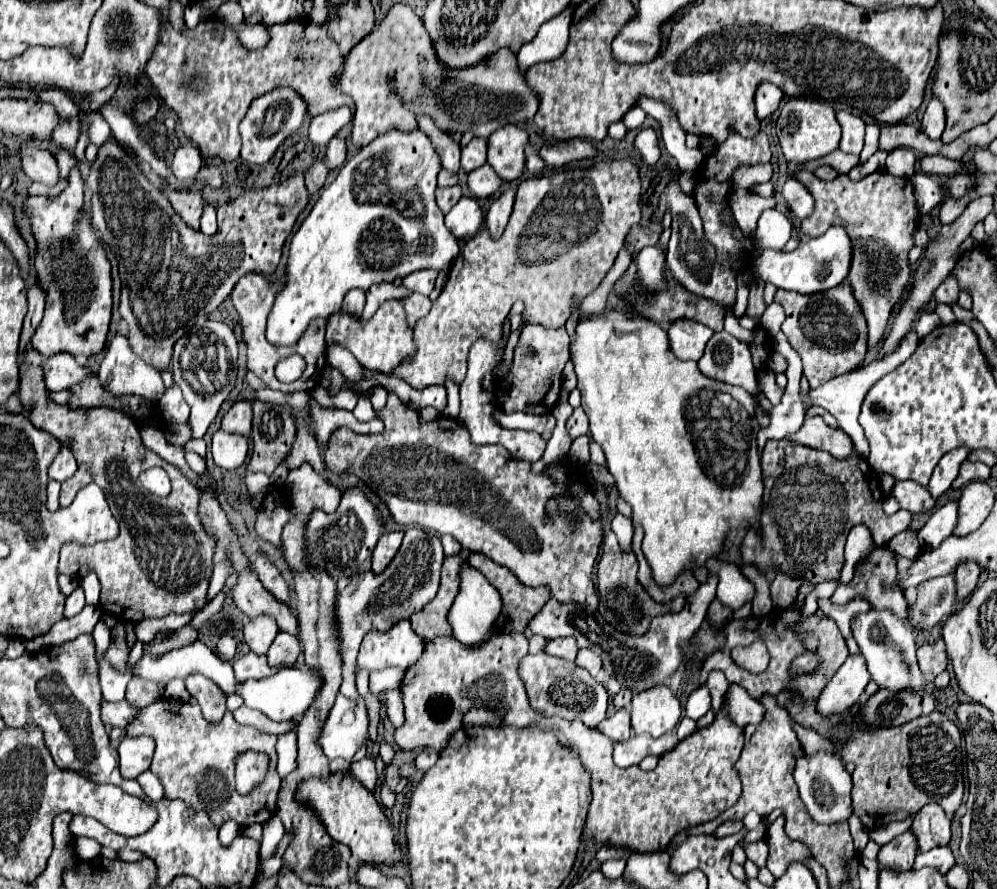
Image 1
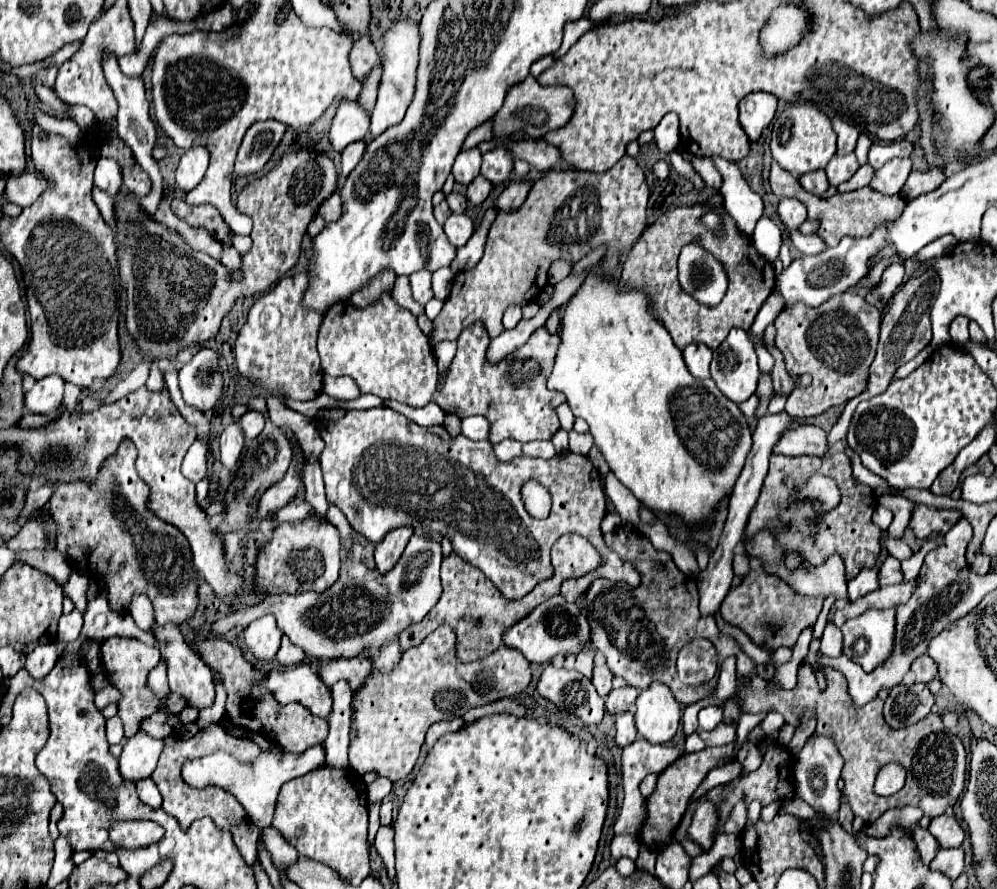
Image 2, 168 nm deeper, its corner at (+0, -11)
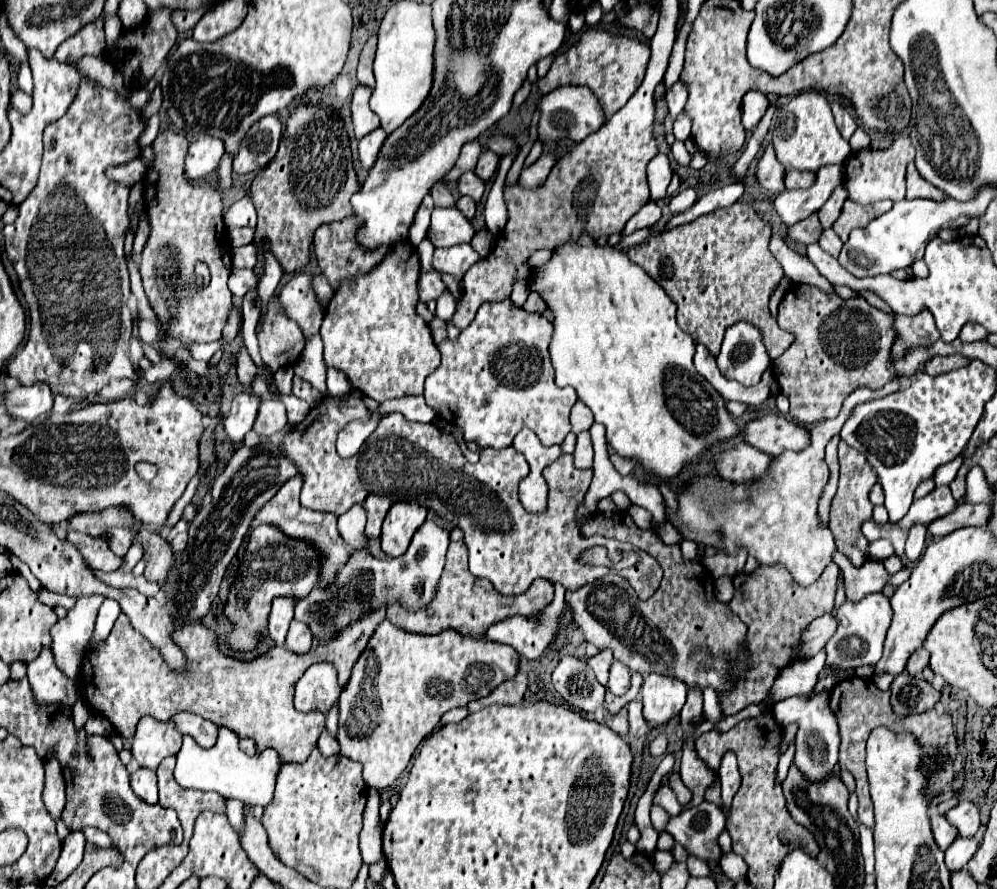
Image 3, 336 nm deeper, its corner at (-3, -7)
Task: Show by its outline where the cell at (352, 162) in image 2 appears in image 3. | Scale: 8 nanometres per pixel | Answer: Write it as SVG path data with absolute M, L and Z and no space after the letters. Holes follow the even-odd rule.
M379 127L379 129L371 131L369 135L365 135L363 139L359 139L359 161L361 161L363 169L371 169L371 163L375 161L375 155L379 153L379 147L383 145L385 137L387 137L387 133Z

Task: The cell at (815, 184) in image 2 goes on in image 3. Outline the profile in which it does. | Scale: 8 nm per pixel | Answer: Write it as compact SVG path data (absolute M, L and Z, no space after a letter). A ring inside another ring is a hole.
M787 171L787 189L809 189L815 183L815 173L811 171Z

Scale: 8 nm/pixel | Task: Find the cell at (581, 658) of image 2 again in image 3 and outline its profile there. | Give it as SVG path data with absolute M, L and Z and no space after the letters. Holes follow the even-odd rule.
M607 649L599 651L599 653L593 655L593 657L587 657L587 665L595 671L597 681L599 681L601 685L607 685L607 675L609 675L611 661L613 661L613 655L611 655L611 651L607 651Z

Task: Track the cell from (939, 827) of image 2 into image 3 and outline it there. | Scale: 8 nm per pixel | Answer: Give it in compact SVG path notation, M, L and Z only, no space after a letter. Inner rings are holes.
M959 801L945 817L953 827L957 827L961 837L973 837L981 825L979 807L971 801Z

